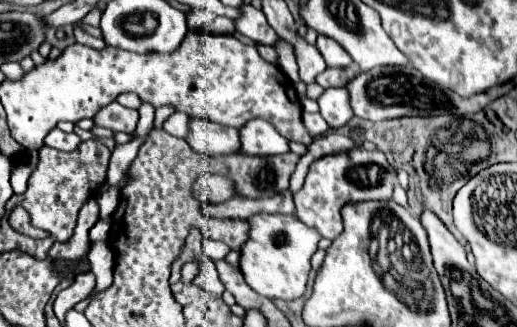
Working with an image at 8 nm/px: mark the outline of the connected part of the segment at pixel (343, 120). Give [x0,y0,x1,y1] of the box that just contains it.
[319,88,353,128]

